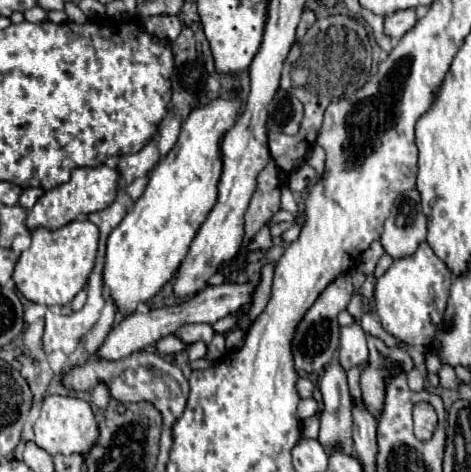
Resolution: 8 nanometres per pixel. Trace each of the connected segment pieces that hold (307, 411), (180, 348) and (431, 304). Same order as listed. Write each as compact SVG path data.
M300 400L298 404L298 418L304 420L304 418L310 418L316 414L316 400Z
M168 334L168 336L162 336L158 342L154 342L150 346L150 350L156 350L158 354L178 354L178 352L184 352L188 344L184 344L182 340L178 340L174 334Z
M422 242L414 254L396 258L394 264L376 280L374 300L382 328L410 346L435 346L436 332L448 300L452 270Z

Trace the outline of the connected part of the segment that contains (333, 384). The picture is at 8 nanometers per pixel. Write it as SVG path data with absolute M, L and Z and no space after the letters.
M332 360L320 380L324 412L320 416L320 444L332 448L336 440L344 440L344 448L352 452L352 402L346 372L338 360Z

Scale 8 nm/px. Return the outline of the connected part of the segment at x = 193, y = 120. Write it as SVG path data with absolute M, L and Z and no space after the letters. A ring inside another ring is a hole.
M234 92L228 98L214 98L206 106L198 106L196 110L192 110L186 122L182 124L182 132L178 136L176 146L152 168L144 194L134 202L132 210L124 216L124 220L108 236L104 284L122 314L134 312L140 302L148 302L176 274L200 224L206 220L208 212L216 204L216 196L218 196L216 186L218 186L220 172L222 172L220 144L222 144L224 134L236 122L238 110L240 110L240 98Z

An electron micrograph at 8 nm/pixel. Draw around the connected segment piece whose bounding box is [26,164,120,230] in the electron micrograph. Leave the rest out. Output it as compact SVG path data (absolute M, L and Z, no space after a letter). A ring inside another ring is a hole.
M100 164L96 168L74 168L72 176L68 182L44 192L44 196L34 204L34 208L28 212L28 228L60 228L72 220L76 220L76 216L80 214L92 214L98 210L104 210L106 206L110 206L116 198L116 188L118 188L118 168L108 168L106 164Z

